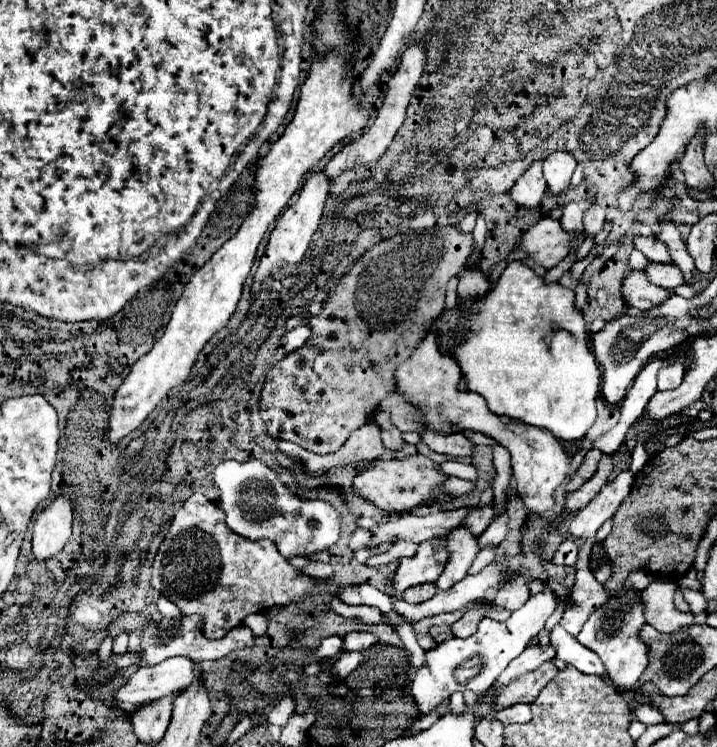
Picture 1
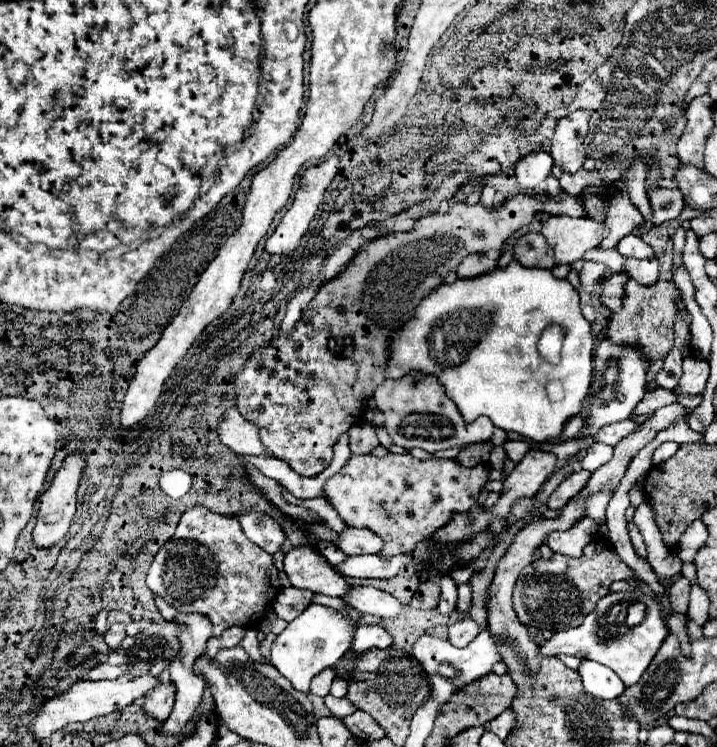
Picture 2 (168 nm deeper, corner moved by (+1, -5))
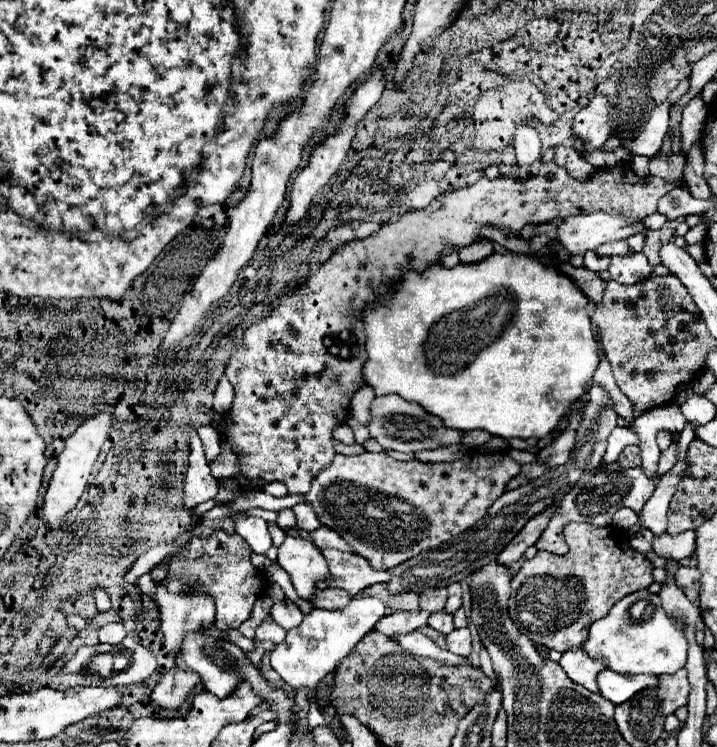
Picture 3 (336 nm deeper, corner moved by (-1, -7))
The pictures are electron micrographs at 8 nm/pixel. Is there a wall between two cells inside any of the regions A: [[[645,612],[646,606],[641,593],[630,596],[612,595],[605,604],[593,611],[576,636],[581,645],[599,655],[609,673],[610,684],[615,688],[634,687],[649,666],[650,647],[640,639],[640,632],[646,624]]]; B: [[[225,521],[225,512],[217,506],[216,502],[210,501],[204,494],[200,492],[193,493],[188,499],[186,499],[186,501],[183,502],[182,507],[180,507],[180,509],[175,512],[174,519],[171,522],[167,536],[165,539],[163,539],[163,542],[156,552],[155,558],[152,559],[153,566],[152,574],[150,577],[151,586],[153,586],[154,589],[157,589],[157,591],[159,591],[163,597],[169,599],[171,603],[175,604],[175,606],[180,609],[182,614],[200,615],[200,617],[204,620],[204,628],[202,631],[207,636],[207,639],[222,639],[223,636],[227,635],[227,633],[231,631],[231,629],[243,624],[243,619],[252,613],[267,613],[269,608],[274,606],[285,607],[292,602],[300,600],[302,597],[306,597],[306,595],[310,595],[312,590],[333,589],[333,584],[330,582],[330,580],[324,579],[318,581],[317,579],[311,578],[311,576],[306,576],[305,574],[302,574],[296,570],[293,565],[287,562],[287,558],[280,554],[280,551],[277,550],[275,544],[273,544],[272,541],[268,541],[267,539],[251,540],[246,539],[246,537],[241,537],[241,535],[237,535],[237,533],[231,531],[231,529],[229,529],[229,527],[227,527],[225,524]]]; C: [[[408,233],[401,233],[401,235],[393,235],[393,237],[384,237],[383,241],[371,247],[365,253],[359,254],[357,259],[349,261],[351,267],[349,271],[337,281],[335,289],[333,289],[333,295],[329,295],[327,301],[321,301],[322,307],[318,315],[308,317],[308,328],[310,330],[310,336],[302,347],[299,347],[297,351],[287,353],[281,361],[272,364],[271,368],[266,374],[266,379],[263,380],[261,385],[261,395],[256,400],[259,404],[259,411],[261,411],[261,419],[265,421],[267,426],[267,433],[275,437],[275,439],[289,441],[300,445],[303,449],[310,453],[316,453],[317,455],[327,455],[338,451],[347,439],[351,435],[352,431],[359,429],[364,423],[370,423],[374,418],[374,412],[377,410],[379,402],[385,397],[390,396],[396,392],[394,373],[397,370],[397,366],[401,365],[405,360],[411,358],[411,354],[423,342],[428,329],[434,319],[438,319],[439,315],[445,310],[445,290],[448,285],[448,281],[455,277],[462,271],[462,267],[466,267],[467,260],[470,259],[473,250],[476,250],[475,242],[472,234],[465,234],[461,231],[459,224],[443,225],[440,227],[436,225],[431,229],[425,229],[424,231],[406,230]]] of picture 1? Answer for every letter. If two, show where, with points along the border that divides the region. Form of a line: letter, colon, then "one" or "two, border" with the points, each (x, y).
A: one
B: one
C: one

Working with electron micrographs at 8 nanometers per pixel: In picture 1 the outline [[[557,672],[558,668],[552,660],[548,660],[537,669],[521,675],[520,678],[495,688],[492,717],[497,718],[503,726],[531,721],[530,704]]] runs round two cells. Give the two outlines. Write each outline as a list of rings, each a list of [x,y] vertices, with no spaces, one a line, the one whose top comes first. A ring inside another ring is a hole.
[[[548,660],[537,669],[521,675],[520,678],[495,688],[496,696],[492,713],[505,709],[505,707],[511,707],[511,705],[518,705],[518,703],[533,703],[541,689],[557,675],[557,672],[558,668],[555,667],[552,660]]]
[[[518,703],[518,705],[511,705],[511,707],[496,711],[492,717],[497,718],[503,726],[527,723],[532,718],[531,706],[526,703]]]

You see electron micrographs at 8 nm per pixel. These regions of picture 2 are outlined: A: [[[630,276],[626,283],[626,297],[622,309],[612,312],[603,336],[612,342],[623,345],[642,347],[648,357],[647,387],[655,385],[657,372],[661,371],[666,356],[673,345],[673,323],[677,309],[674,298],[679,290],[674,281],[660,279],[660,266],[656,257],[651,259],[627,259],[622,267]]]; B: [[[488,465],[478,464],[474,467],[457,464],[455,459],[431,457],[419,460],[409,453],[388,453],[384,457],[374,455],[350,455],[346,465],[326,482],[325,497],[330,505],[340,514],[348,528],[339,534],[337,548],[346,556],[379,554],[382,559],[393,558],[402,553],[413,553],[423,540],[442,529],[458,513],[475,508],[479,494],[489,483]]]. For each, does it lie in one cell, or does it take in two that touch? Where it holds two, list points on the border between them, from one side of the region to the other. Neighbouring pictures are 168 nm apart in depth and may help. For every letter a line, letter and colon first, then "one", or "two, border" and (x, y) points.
A: two, border (659, 279), (650, 285), (644, 285), (633, 279), (631, 280)
B: two, border (348, 527), (366, 527), (374, 531), (382, 540), (382, 548), (379, 553)

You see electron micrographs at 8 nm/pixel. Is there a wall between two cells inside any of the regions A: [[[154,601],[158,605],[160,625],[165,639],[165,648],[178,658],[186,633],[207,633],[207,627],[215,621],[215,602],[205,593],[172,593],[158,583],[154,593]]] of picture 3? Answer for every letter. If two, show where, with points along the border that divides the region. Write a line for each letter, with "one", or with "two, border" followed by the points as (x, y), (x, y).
A: one

